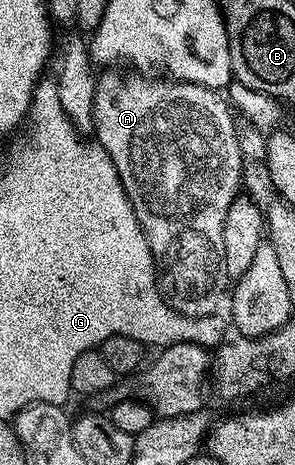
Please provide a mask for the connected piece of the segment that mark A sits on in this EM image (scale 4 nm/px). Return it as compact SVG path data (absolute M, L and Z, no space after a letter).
M135 74L126 80L120 80L117 76L105 76L96 81L93 89L93 123L92 135L96 143L115 162L119 178L123 182L123 190L127 190L127 198L135 210L135 218L139 218L139 226L147 238L149 254L153 258L153 267L157 278L157 287L161 289L161 295L169 301L170 306L176 312L182 312L185 316L205 316L214 311L212 292L217 288L217 279L223 276L224 260L224 219L227 218L229 204L239 195L241 182L241 155L239 154L239 140L235 127L235 116L227 103L226 97L220 91L204 88L199 84L189 84L186 80L161 78L165 80L152 80L152 75Z

